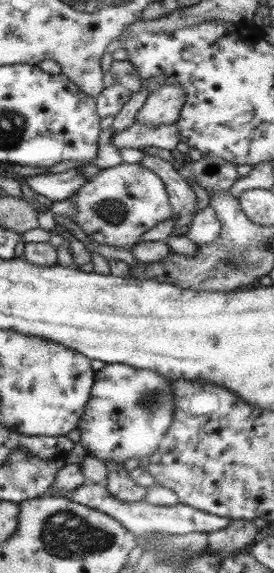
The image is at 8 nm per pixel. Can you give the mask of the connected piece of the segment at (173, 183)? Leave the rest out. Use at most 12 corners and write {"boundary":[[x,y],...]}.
{"boundary":[[144,154],[139,163],[164,183],[179,235],[197,214],[189,181],[171,163]]}

